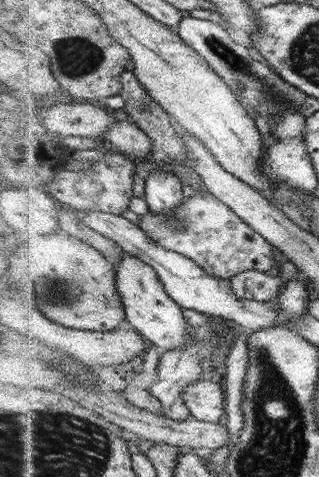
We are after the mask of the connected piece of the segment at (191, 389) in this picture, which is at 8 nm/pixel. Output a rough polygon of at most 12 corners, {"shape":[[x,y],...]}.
{"shape":[[219,381],[189,385],[184,399],[193,417],[222,423],[228,399]]}

